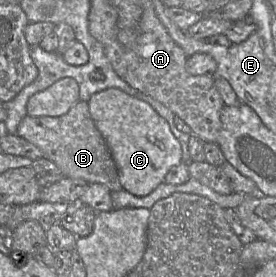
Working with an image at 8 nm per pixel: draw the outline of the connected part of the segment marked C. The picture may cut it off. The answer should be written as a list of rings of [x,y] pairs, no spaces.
[[[108,88],[87,102],[92,120],[103,136],[118,169],[120,183],[127,192],[143,197],[164,182],[168,171],[182,163],[182,147],[168,122],[145,101],[118,88]]]

